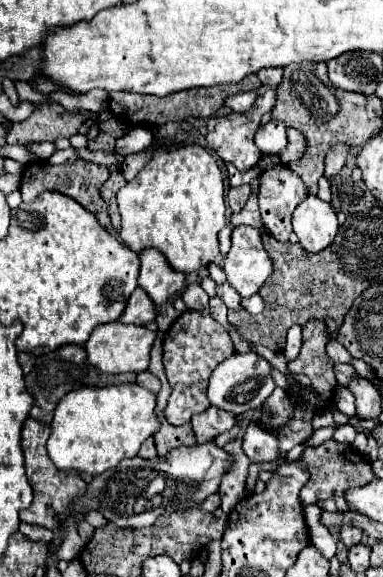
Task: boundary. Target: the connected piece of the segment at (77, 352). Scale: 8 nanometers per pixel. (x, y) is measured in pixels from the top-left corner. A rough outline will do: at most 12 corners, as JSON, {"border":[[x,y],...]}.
{"border":[[83,347],[39,357],[25,375],[33,419],[49,423],[57,401],[77,387],[135,383],[105,375]]}

